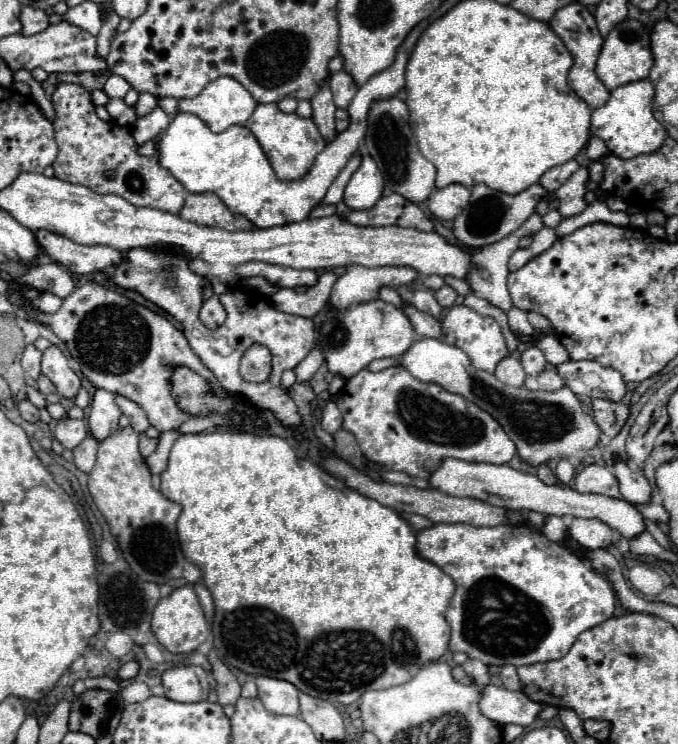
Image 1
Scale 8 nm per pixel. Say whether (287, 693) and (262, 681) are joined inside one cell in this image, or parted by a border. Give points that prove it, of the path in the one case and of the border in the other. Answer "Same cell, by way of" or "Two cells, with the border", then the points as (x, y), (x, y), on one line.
Same cell, by way of (276, 688)

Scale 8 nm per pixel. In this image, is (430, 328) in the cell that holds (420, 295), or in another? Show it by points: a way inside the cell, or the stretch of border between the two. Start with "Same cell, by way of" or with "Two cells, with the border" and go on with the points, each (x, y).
Two cells, with the border (410, 305), (413, 305), (415, 308), (417, 308), (417, 310), (420, 310), (421, 312), (434, 316), (436, 319), (441, 319)

